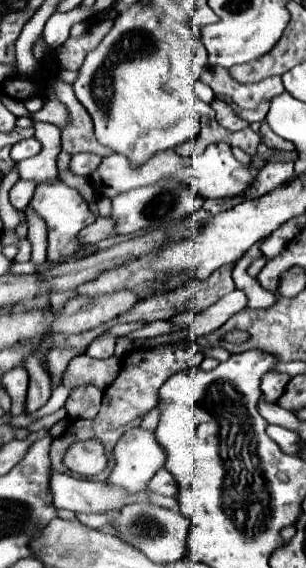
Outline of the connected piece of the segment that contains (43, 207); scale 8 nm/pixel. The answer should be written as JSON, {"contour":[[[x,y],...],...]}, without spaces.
{"contour":[[[55,179],[51,183],[41,183],[31,199],[31,209],[47,223],[47,261],[53,265],[63,263],[75,253],[79,253],[79,249],[83,247],[83,243],[79,241],[79,231],[95,223],[97,219],[87,207],[87,201],[79,195],[79,191],[65,185],[61,179]]]}

